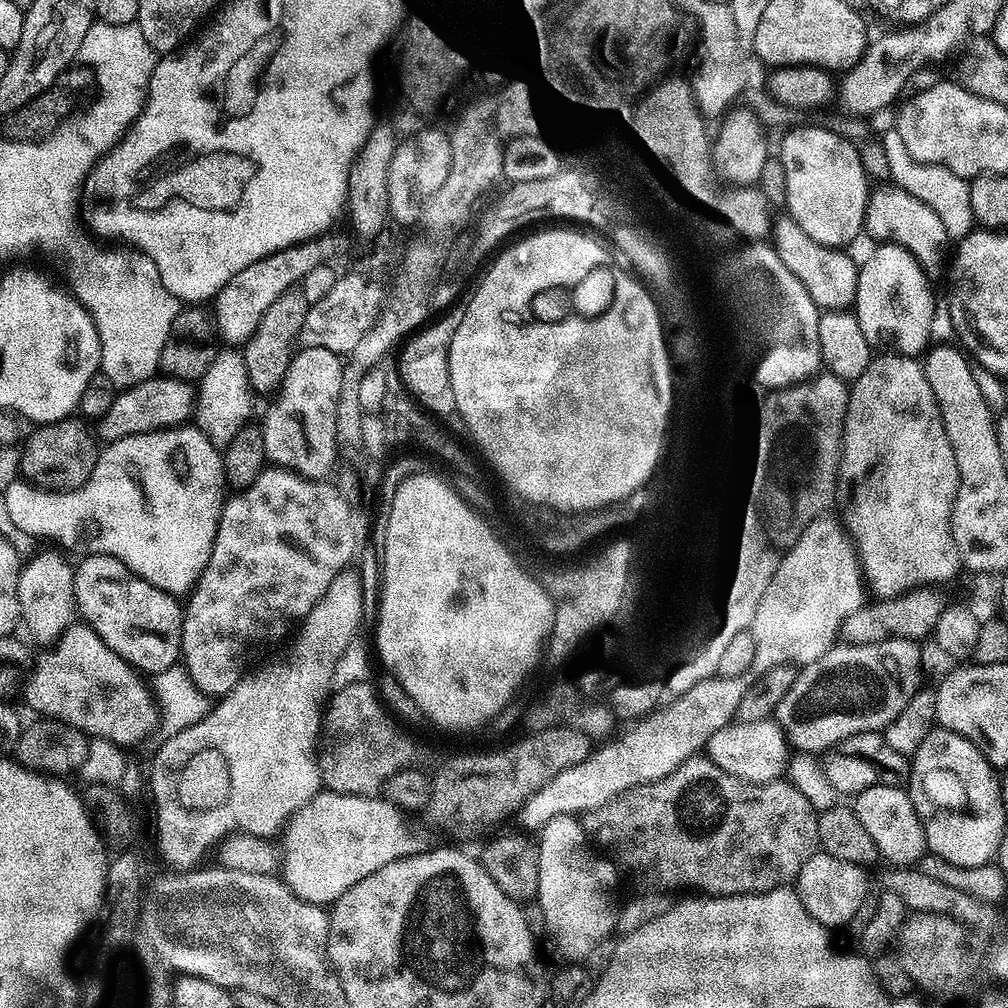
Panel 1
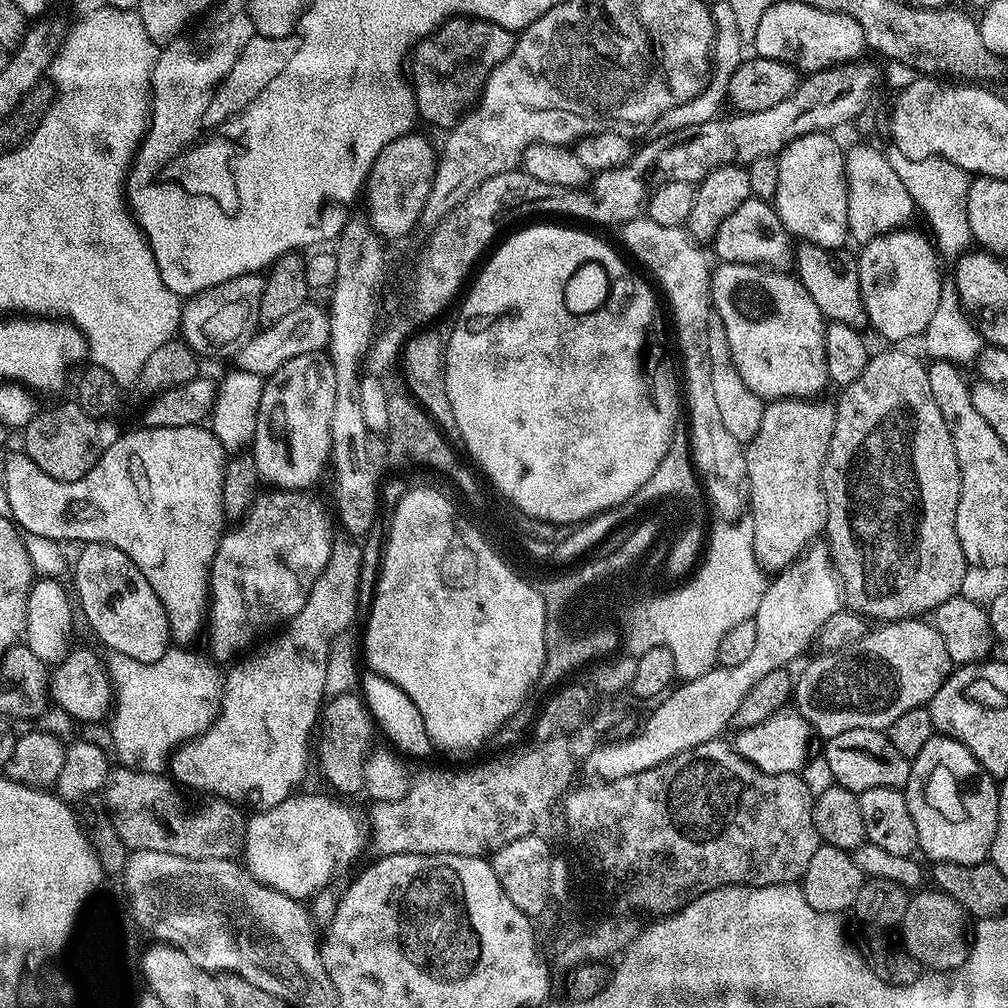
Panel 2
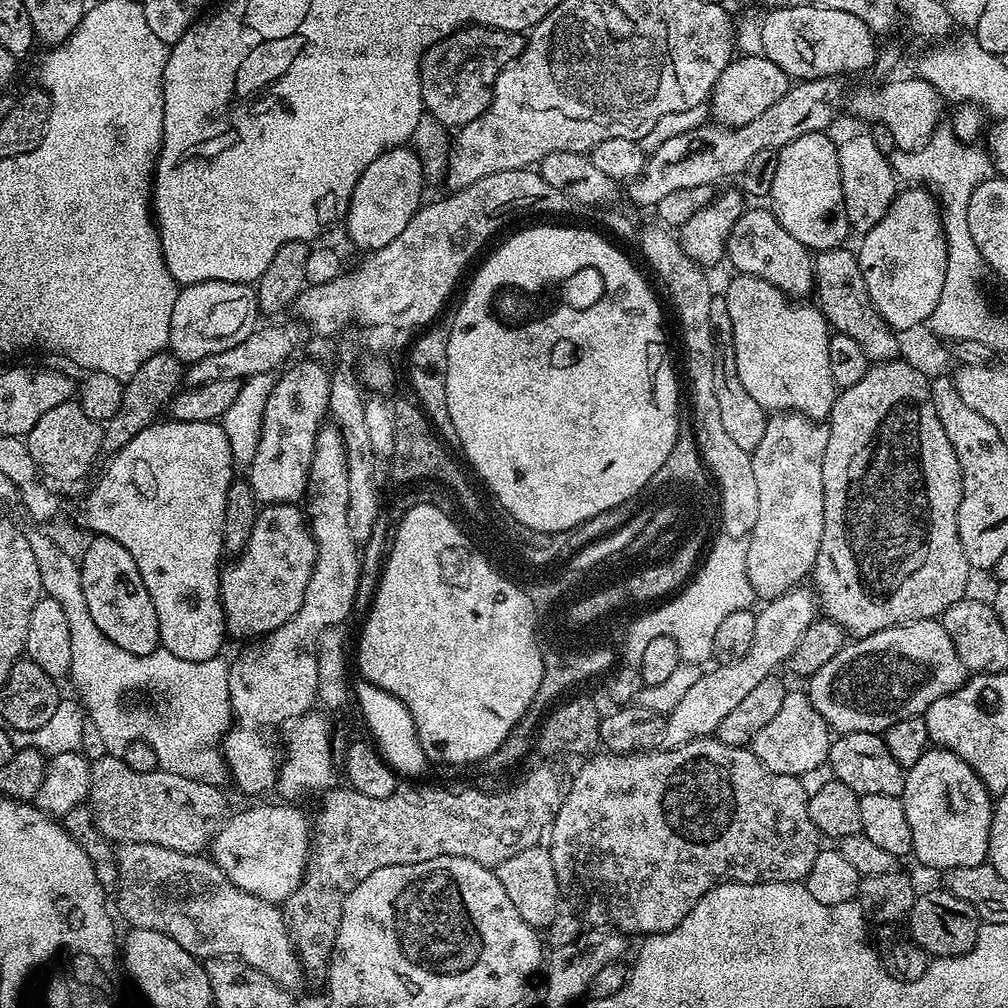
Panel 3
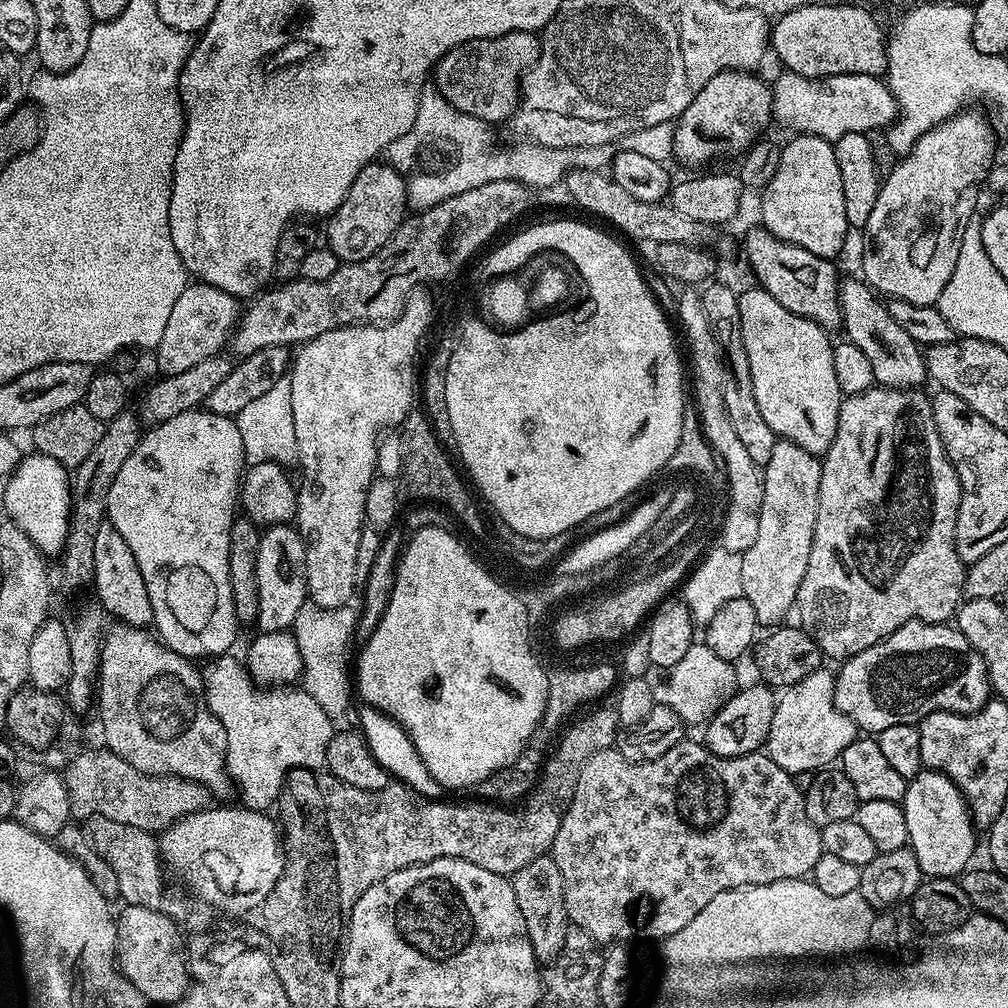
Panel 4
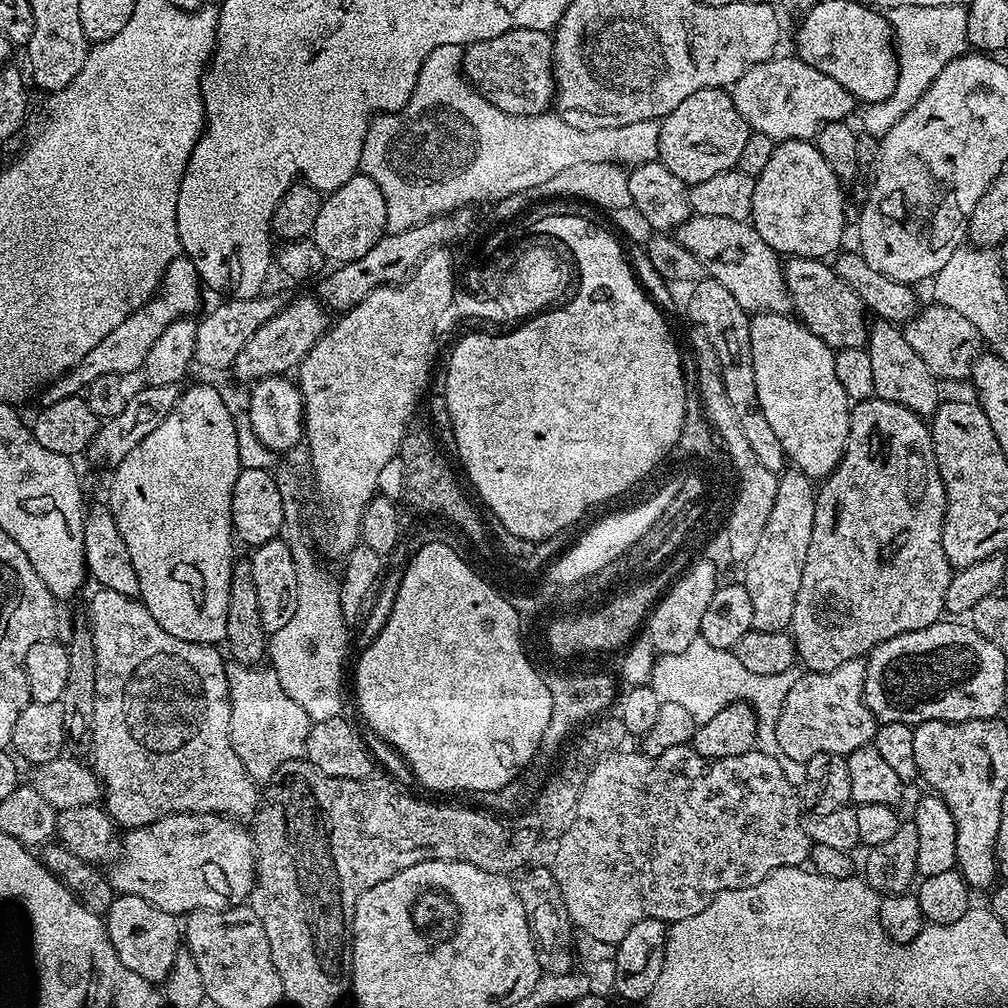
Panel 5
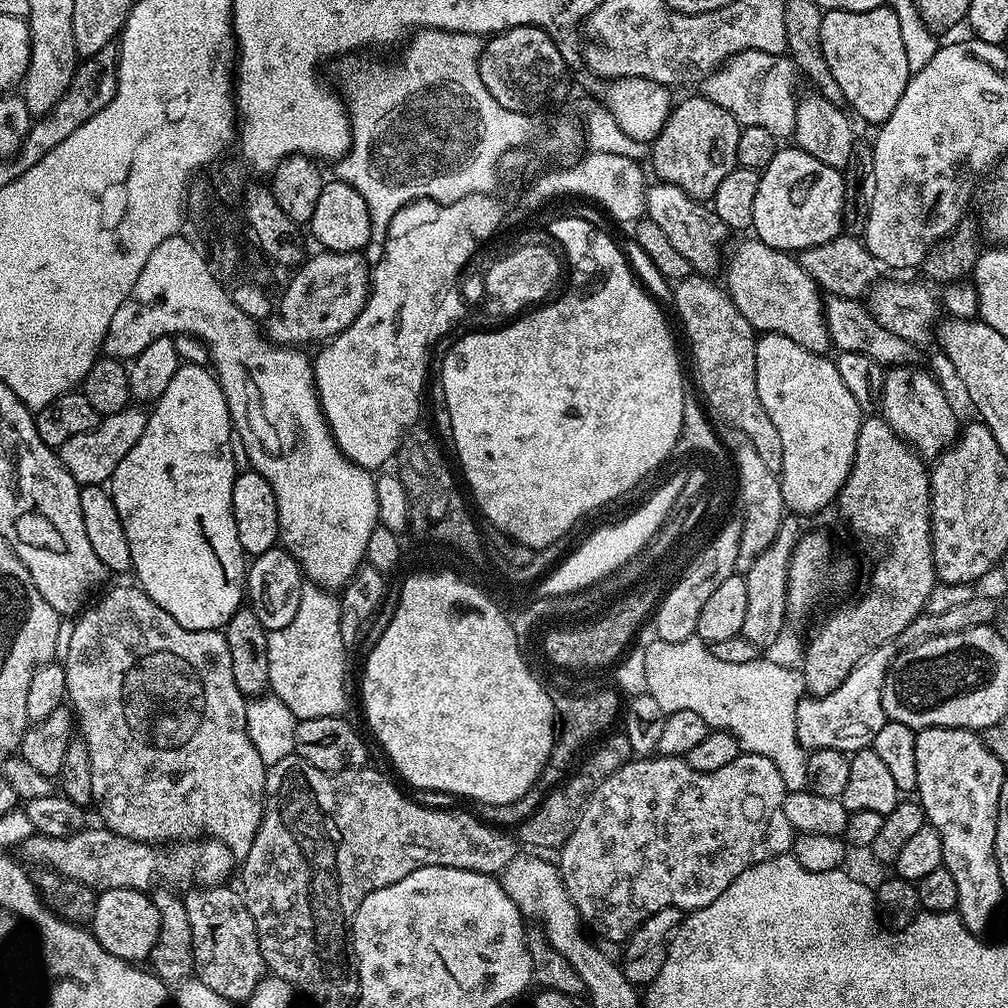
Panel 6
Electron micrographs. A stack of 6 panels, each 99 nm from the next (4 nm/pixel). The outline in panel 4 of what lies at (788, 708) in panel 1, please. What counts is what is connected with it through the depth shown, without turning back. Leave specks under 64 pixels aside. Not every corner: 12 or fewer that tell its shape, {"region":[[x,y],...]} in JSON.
{"region":[[911,620],[835,673],[864,734],[977,712],[986,662]]}

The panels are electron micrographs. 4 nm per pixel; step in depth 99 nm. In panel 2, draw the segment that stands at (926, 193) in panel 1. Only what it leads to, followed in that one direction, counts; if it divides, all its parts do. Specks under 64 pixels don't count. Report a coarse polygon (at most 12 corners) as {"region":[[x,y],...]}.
{"region":[[887,155],[944,257],[972,242],[969,175],[949,160]]}

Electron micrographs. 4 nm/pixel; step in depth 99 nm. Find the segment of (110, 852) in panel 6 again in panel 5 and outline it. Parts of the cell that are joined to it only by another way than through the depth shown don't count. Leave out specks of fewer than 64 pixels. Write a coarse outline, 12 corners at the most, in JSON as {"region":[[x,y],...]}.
{"region":[[172,812],[125,831],[113,893],[177,918],[243,905],[243,823]]}

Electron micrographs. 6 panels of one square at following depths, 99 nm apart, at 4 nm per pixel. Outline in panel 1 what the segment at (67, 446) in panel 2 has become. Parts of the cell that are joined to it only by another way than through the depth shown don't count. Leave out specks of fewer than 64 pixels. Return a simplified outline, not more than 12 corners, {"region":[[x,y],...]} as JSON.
{"region":[[69,418],[23,441],[20,472],[52,490],[85,484],[98,440]]}

